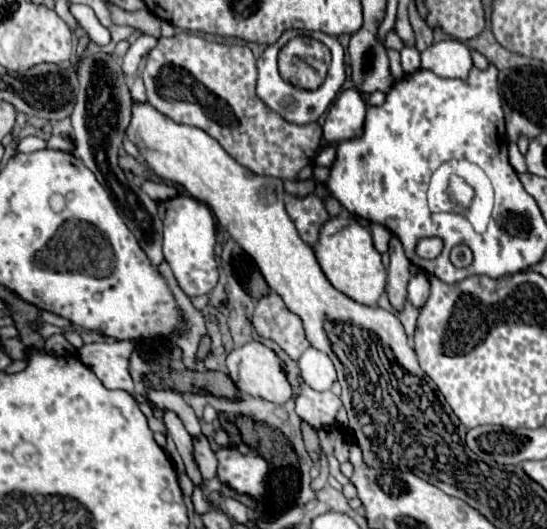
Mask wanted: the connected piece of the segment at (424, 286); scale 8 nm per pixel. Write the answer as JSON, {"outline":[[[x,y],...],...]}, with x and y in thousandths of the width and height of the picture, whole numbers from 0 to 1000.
{"outline":[[[766,510],[766,514],[748,529],[744,552],[748,552],[744,567],[748,567],[755,578],[770,582],[770,578],[777,575],[777,567],[784,563],[784,522],[781,522],[781,514]]]}

